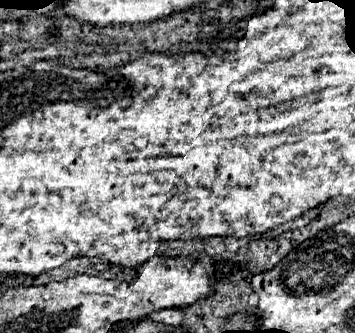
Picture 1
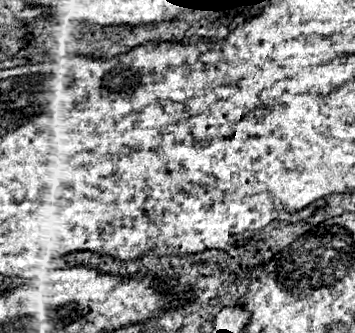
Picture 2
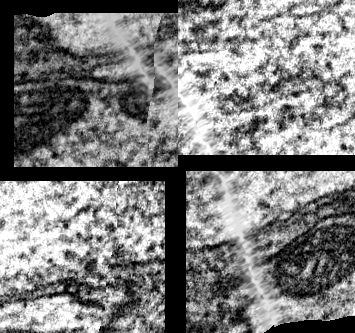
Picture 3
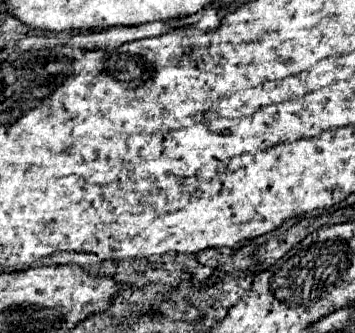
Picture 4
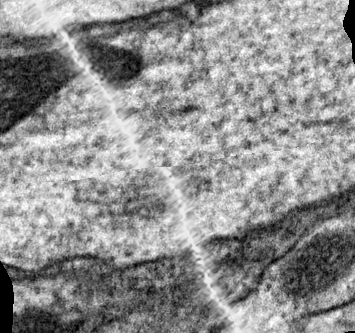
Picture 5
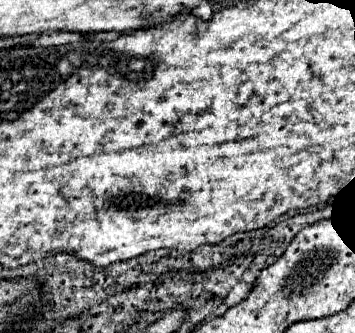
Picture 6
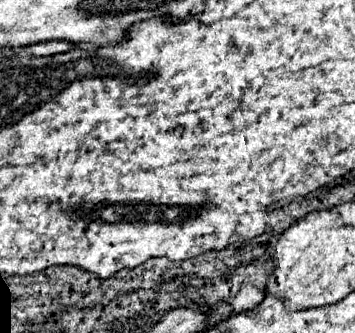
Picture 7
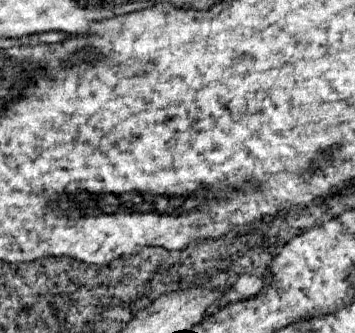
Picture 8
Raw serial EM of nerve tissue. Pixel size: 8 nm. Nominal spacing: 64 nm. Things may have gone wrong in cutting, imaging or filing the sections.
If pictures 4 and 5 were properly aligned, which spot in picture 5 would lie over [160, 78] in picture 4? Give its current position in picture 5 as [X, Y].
[143, 74]

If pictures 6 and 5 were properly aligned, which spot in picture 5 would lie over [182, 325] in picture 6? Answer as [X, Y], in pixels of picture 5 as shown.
[199, 329]

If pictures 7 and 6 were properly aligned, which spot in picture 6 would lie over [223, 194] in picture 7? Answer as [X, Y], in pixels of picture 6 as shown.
[219, 184]

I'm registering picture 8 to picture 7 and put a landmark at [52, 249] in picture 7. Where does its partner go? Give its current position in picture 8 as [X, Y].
[48, 239]

